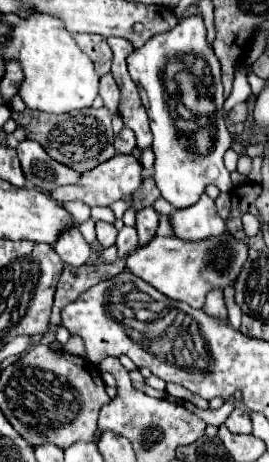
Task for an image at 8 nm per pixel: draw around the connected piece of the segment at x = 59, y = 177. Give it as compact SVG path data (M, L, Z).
M23 140L17 146L17 154L29 186L35 186L37 190L49 192L61 184L75 184L81 176L79 172L49 158L43 146L35 140Z

